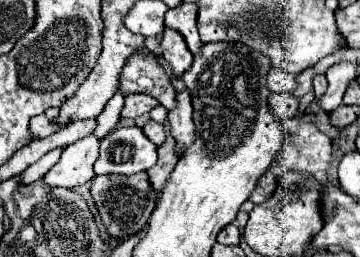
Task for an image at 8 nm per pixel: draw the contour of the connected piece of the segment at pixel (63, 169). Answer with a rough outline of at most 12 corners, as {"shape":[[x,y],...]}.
{"shape":[[100,138],[70,144],[44,176],[50,186],[76,188],[94,176]]}

